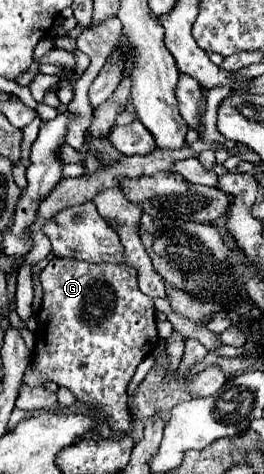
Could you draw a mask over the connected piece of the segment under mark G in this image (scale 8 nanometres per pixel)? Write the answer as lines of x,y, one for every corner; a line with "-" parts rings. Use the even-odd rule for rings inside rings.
53,257
41,271
41,285
43,303
37,313
35,351
23,383
29,387
45,387
45,383
51,381
59,387
67,387
81,403
103,415
111,431
127,433
131,429
131,415
127,411
127,383
131,381
137,365
149,357
159,343
153,299
139,291
137,269
129,265
95,265
69,257

